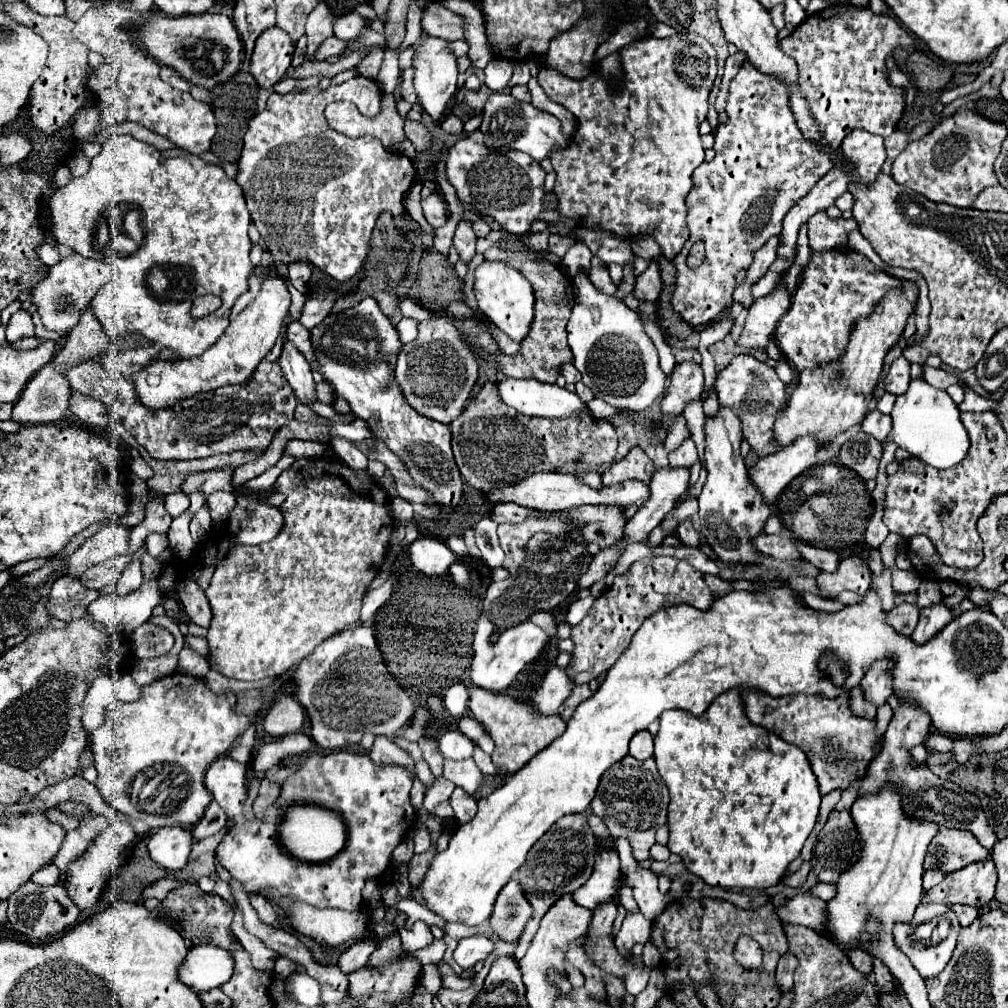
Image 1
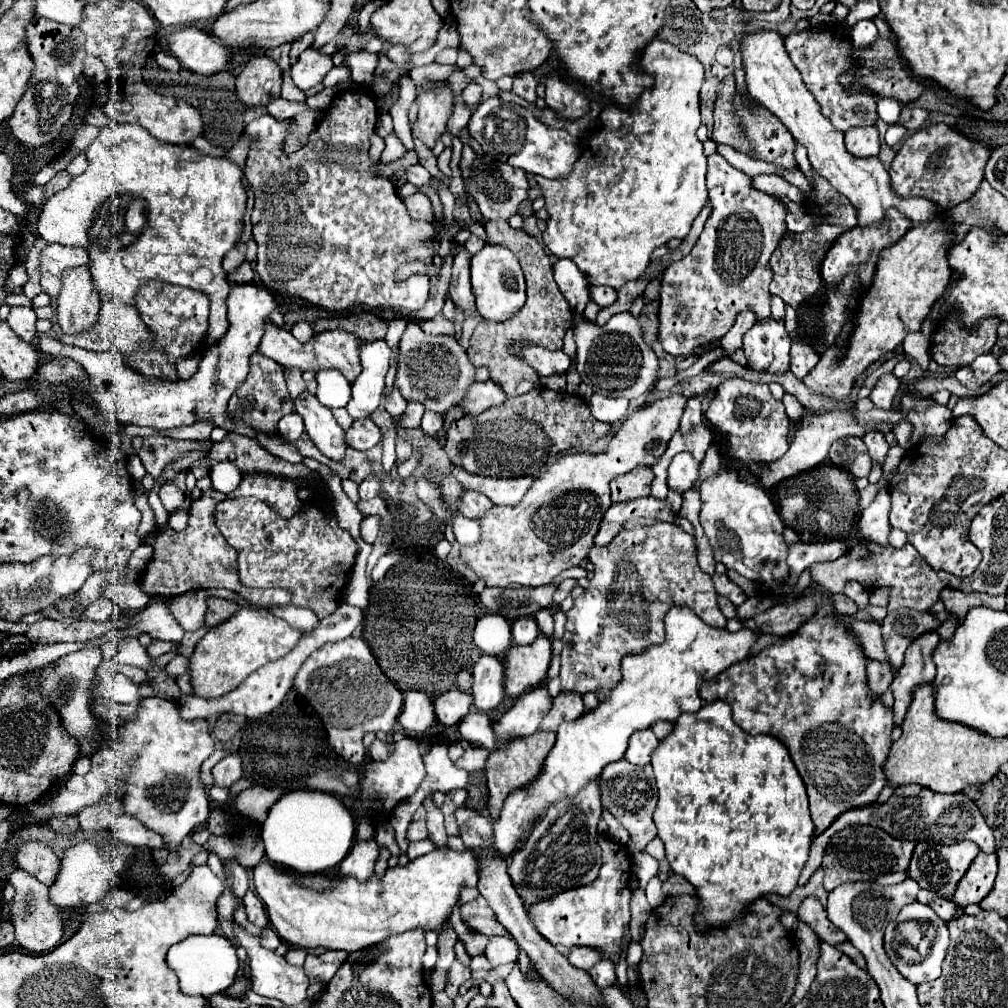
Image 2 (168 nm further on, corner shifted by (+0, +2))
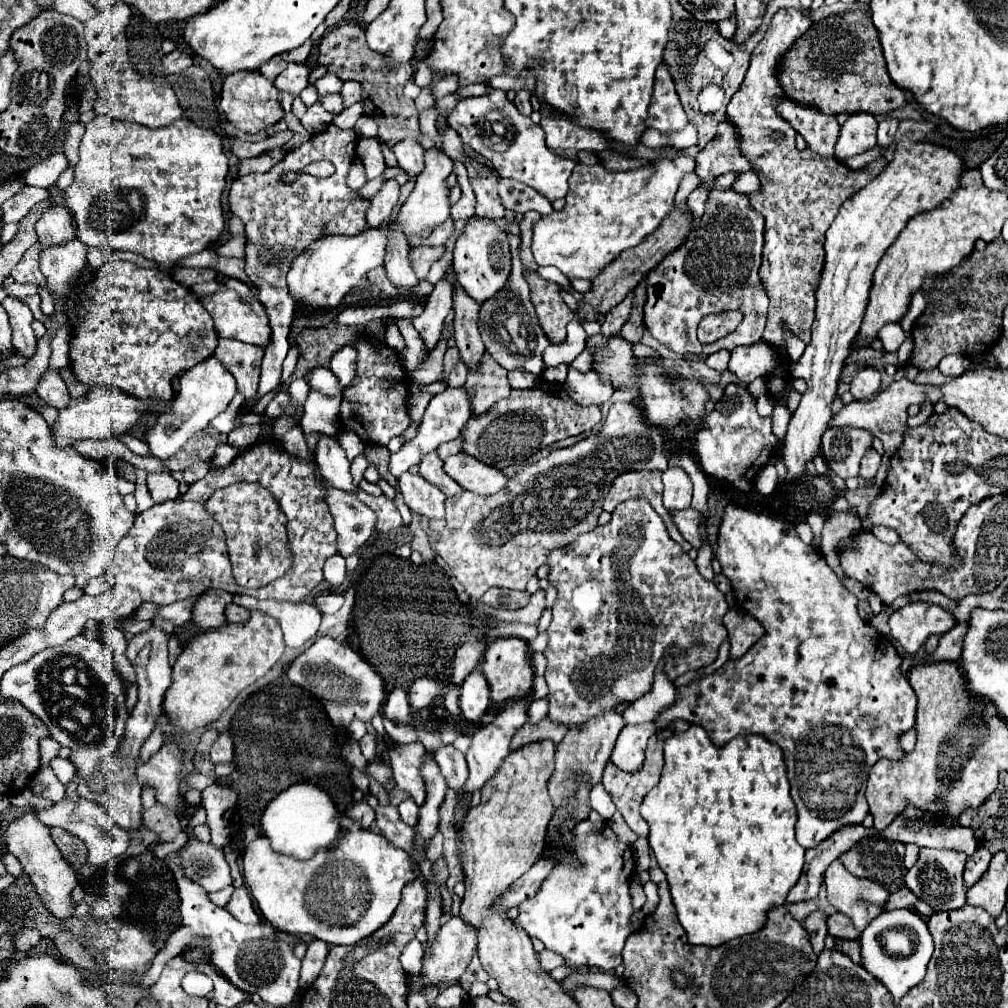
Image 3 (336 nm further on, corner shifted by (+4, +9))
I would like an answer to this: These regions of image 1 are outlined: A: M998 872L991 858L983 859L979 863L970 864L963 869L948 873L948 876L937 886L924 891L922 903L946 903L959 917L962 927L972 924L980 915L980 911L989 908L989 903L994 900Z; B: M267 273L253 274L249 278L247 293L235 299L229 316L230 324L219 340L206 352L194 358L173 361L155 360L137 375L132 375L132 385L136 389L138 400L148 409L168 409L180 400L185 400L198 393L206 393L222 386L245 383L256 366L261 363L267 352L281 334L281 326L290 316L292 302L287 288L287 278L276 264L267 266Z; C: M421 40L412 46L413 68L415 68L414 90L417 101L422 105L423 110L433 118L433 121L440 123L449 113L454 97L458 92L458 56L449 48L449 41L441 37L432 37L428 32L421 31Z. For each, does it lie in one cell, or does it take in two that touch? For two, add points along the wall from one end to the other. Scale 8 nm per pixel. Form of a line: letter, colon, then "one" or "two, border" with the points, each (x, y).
A: two, border (950, 905), (968, 904), (976, 906), (980, 910)
B: one
C: one

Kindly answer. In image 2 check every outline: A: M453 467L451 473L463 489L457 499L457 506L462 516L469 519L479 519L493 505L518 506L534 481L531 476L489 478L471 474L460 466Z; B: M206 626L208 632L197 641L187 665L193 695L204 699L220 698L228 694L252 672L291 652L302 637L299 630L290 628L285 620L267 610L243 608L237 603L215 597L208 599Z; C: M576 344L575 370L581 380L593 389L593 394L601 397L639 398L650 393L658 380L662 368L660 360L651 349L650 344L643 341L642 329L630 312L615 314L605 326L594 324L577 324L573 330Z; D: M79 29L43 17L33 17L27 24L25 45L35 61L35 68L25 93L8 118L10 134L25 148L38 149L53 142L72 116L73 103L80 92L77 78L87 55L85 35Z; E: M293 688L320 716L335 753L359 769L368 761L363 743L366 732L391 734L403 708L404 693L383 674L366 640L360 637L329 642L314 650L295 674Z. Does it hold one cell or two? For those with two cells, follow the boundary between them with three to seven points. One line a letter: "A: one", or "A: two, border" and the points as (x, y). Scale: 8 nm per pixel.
A: two, border (463, 490), (478, 491), (493, 504)
B: two, border (238, 606), (238, 610), (227, 619), (208, 628)
C: one
D: one
E: one

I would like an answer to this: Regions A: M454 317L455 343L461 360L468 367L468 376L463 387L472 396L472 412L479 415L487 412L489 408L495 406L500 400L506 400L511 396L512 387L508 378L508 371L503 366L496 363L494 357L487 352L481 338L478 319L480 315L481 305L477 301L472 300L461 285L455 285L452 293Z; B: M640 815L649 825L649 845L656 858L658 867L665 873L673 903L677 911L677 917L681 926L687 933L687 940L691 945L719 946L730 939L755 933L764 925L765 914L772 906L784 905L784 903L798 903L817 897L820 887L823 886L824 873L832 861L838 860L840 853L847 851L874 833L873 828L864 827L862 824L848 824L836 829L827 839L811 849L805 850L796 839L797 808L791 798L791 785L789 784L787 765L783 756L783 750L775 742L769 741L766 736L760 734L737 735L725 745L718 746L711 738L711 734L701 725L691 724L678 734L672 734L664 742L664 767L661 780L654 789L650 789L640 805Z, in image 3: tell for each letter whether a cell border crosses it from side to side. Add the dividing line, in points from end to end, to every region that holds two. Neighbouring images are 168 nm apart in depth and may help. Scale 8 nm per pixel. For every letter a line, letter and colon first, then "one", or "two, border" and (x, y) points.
A: two, border (485, 349), (474, 365), (467, 366)
B: two, border (806, 850), (804, 852), (802, 872), (800, 877), (787, 891), (786, 901)

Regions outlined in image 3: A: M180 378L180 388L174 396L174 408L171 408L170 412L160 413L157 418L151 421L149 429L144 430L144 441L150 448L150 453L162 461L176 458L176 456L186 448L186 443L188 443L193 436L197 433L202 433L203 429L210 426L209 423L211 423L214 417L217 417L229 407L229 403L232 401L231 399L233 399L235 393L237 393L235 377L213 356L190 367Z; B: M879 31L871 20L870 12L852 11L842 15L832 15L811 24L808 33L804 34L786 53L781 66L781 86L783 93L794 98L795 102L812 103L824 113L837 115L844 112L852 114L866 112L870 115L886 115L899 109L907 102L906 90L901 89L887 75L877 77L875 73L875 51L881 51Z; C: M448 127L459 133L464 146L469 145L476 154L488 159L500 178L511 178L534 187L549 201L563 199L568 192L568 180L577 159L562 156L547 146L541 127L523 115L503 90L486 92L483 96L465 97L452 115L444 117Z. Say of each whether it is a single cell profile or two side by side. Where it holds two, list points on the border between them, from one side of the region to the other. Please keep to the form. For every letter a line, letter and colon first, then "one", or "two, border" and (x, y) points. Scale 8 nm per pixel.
A: one
B: one
C: one

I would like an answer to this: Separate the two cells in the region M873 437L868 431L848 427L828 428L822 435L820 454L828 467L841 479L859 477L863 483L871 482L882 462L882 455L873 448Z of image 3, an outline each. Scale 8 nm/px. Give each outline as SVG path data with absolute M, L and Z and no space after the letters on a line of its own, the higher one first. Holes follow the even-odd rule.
M828 428L822 435L820 454L841 479L857 477L861 458L872 447L873 439L871 433L863 429Z
M872 447L861 458L859 478L863 483L871 482L876 476L882 462L882 455Z

